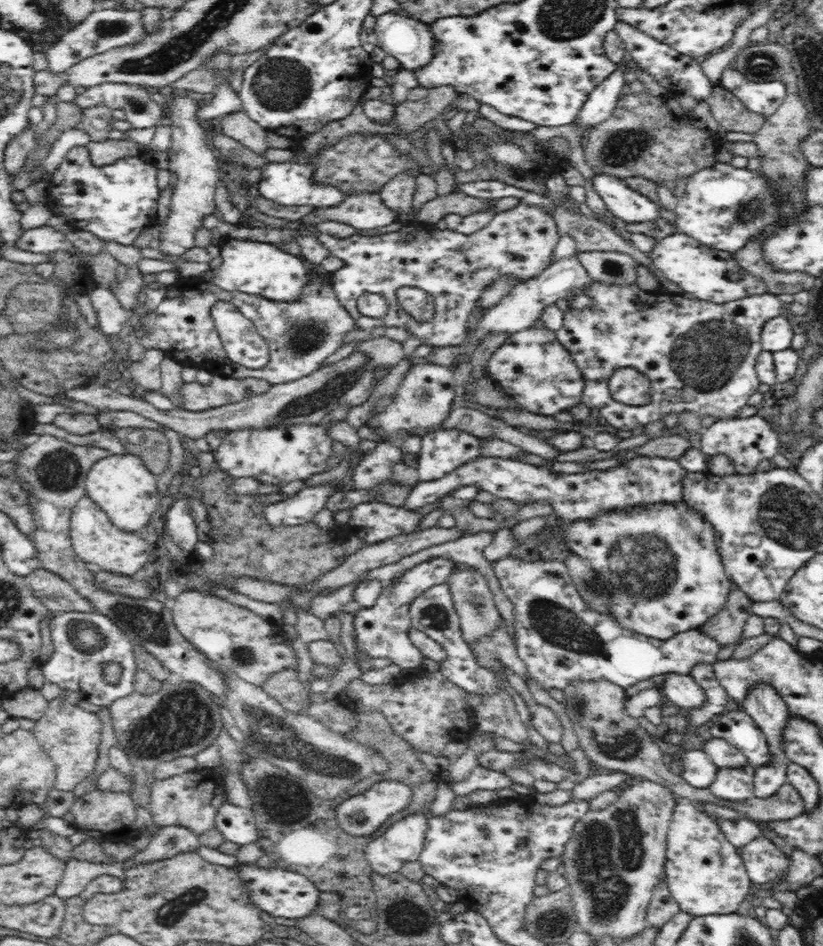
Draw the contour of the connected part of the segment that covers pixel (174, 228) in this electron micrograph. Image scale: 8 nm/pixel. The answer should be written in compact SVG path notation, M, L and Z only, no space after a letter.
M188 95L173 97L171 136L172 146L169 149L170 164L178 177L178 183L173 189L170 213L165 225L161 227L160 246L158 249L166 255L180 258L190 248L194 248L194 233L202 227L202 218L215 214L215 191L220 182L220 165L209 149L207 130L200 126L197 120L201 109L198 102Z

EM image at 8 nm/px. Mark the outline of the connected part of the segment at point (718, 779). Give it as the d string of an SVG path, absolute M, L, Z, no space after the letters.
M748 764L744 768L718 769L709 791L720 800L744 802L754 798L755 767Z

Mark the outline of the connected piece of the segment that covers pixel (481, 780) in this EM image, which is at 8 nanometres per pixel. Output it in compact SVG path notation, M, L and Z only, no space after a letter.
M476 765L466 780L462 782L450 783L453 792L458 796L468 796L475 790L498 790L500 788L510 788L512 779L504 772L487 769L481 765Z

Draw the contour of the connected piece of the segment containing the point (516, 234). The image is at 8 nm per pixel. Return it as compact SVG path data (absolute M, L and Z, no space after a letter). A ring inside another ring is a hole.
M518 204L512 210L498 212L489 223L478 232L470 235L460 234L450 229L440 230L420 222L404 224L396 232L375 236L355 234L348 238L336 238L326 233L317 234L319 240L330 255L340 259L344 265L332 273L332 283L336 297L348 313L354 318L356 328L370 332L378 326L403 326L412 337L424 339L424 344L433 347L460 346L466 344L466 323L470 311L476 300L482 296L495 278L512 275L516 282L522 282L539 275L552 264L552 254L558 245L559 234L556 231L552 213L548 213L537 206ZM402 286L415 286L421 288L432 296L435 311L433 317L426 321L426 326L404 326L404 322L394 322L398 318L396 306L398 288Z

